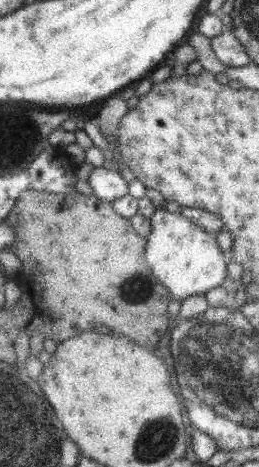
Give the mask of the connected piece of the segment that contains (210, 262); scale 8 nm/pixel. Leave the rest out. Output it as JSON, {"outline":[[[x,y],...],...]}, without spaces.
{"outline":[[[163,208],[156,210],[149,217],[151,230],[145,241],[145,265],[170,294],[170,300],[182,301],[188,296],[205,295],[207,291],[217,288],[226,278],[227,256],[219,249],[214,236],[205,233],[191,221],[181,217],[177,212],[168,212]]]}

